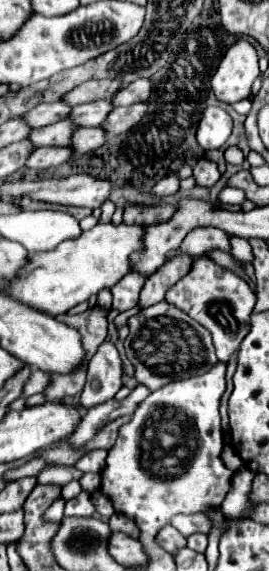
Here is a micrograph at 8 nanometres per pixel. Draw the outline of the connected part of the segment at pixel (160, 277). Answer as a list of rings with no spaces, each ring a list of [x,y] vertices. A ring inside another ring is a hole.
[[[179,253],[173,259],[165,261],[153,275],[147,277],[141,295],[139,295],[139,307],[151,307],[159,301],[163,301],[165,291],[177,283],[177,279],[181,279],[183,275],[189,273],[189,267],[193,263],[193,257],[189,253]]]

